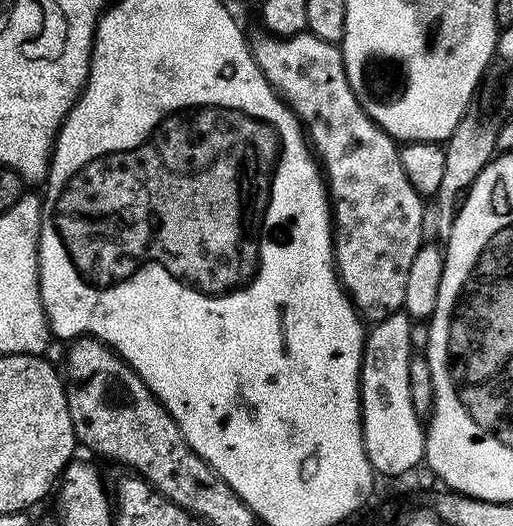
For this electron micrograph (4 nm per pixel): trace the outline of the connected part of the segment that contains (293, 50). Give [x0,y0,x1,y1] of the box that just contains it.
[251,31,425,323]

